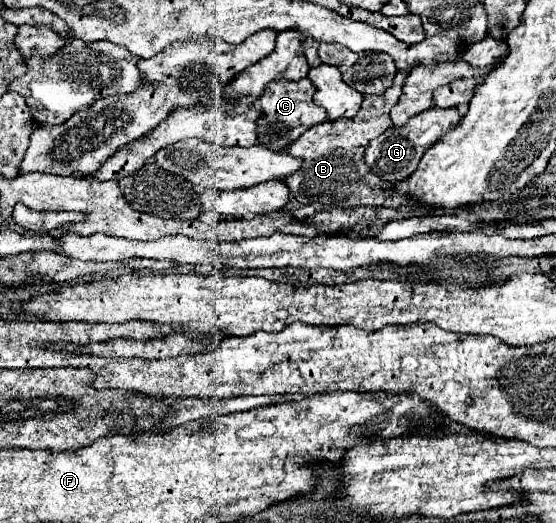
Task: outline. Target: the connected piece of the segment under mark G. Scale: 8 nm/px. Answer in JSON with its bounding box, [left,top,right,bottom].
[365,107,461,183]

